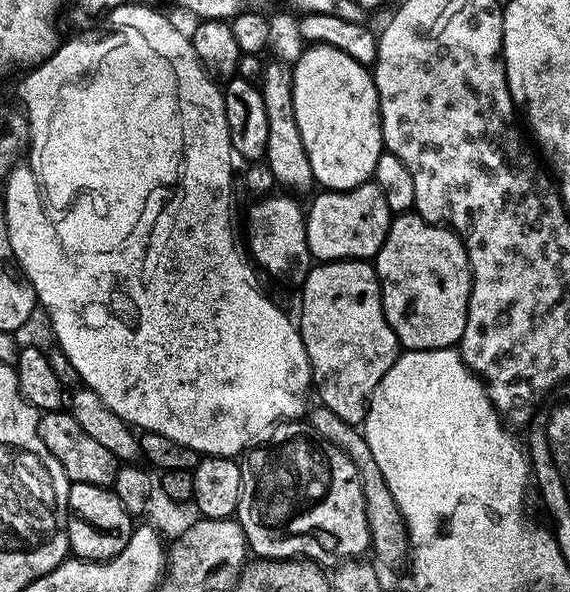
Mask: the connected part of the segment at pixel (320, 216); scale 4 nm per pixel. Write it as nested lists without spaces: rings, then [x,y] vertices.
[[[375,182],[359,184],[347,192],[324,190],[321,196],[311,197],[312,205],[306,208],[308,245],[317,261],[367,260],[380,252],[382,242],[393,222],[394,213],[386,206],[386,198]]]

